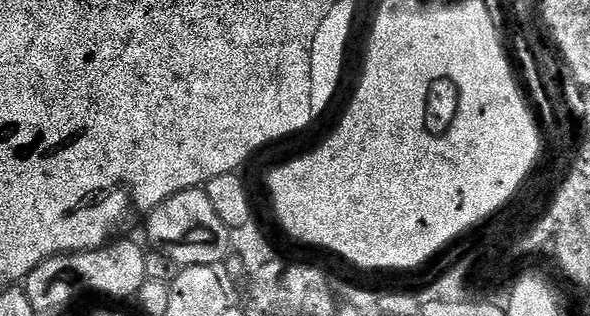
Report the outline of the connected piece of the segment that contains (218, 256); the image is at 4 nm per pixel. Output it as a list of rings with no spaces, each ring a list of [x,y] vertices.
[[[193,187],[168,197],[168,201],[156,205],[156,209],[152,209],[149,215],[145,216],[144,223],[146,223],[146,239],[150,242],[149,250],[159,251],[179,268],[192,265],[218,267],[225,261],[226,254],[231,254],[231,232],[224,225],[224,221],[220,221],[216,208],[212,206],[212,201],[208,201],[208,193],[201,187]]]

